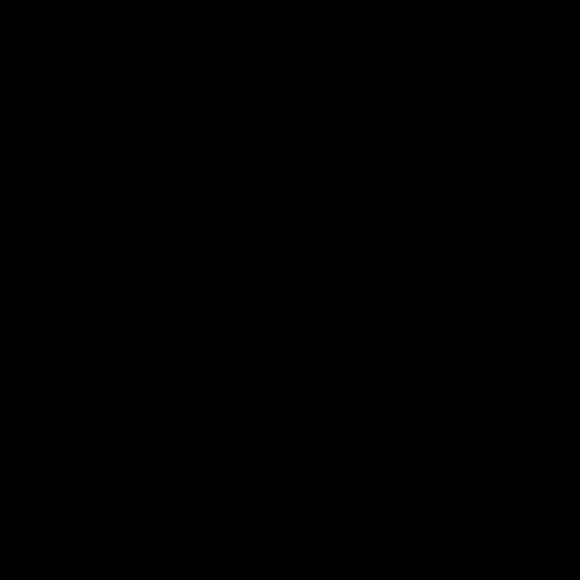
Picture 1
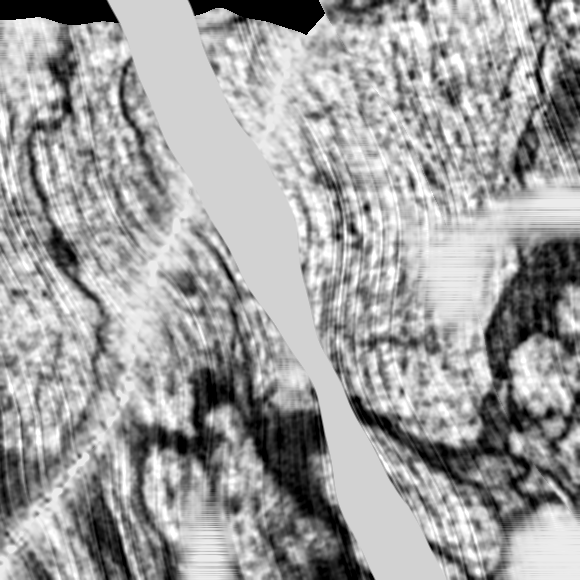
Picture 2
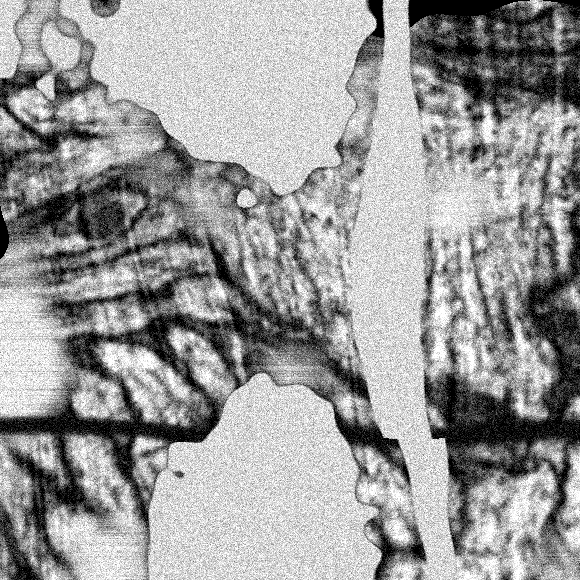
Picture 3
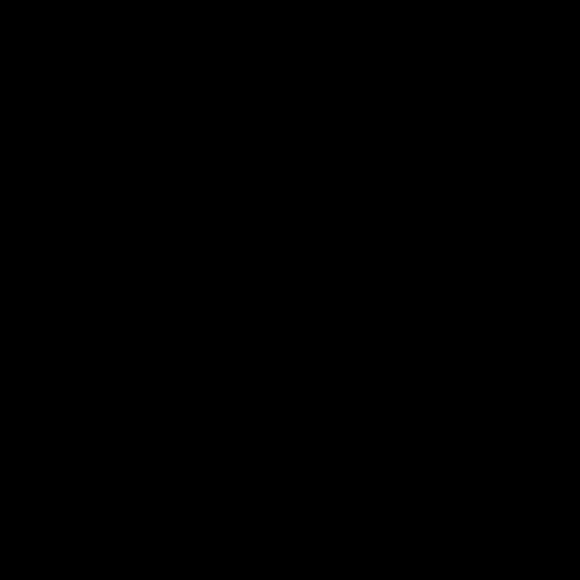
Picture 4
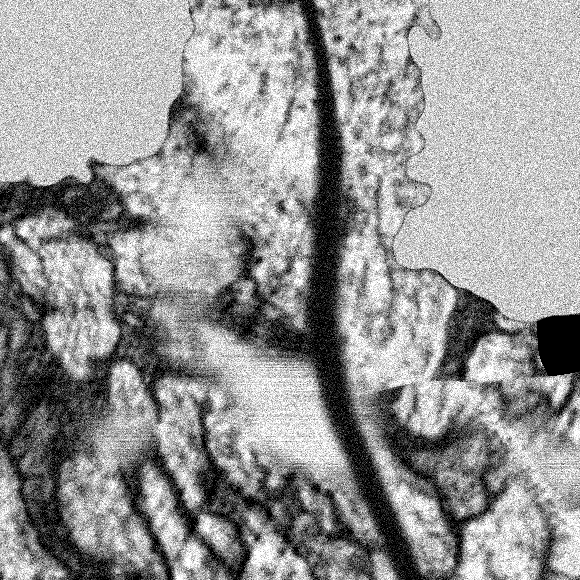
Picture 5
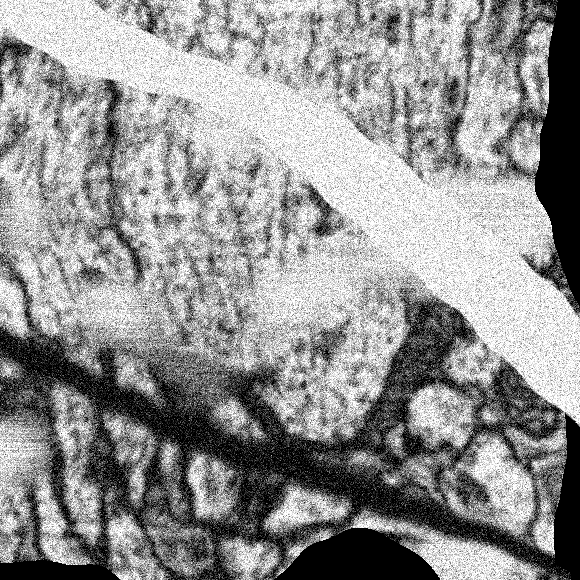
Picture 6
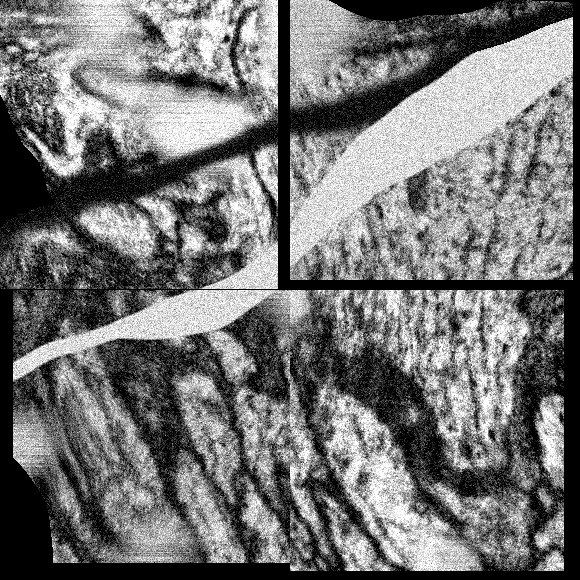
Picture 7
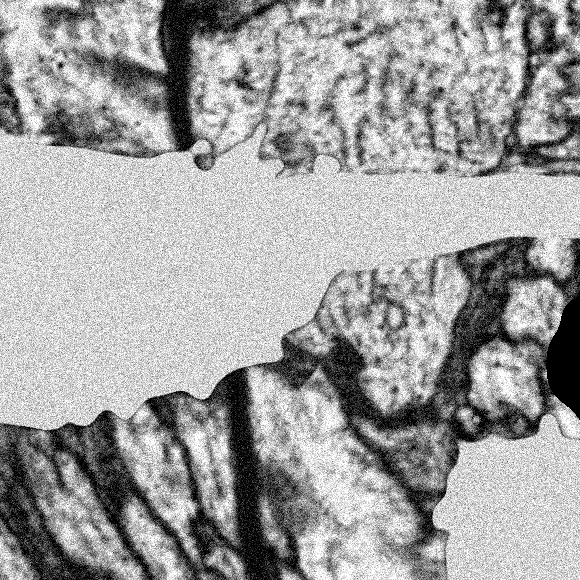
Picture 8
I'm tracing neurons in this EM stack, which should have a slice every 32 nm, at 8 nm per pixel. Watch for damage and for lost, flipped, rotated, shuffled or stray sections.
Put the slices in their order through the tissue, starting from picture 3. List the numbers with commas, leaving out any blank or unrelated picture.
3, 7, 8, 5, 6, 2

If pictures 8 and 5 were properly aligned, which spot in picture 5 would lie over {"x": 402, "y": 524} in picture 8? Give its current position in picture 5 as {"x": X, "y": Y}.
{"x": 437, "y": 548}

